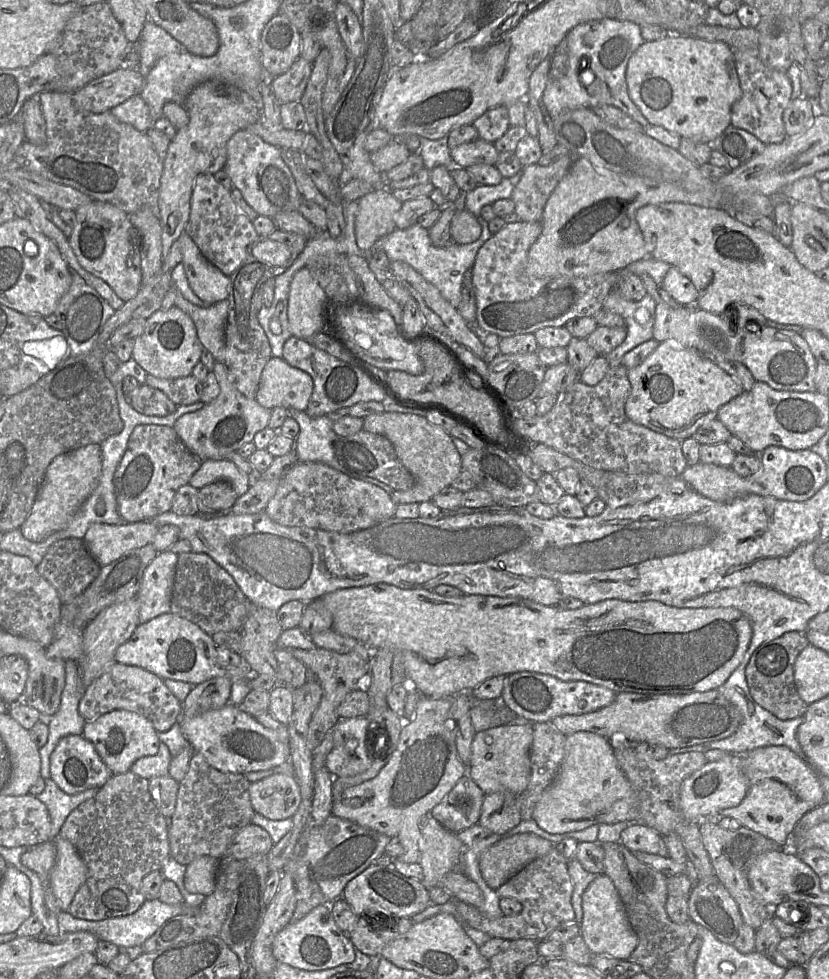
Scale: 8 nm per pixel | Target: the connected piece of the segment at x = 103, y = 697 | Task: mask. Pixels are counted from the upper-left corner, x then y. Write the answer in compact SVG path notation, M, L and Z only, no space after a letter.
M119 663L110 665L86 687L78 704L78 712L85 721L114 710L127 710L142 715L158 732L168 731L181 718L181 703L161 678L144 669Z

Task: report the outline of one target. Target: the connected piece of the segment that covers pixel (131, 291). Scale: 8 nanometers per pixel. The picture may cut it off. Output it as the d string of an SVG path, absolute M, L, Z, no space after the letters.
M96 200L75 212L76 221L68 241L79 264L105 281L124 302L135 298L142 285L140 238L129 215L110 203Z

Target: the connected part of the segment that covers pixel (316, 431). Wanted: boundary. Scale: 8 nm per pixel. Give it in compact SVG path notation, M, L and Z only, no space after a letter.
M288 409L289 416L299 424L299 434L295 438L294 451L300 462L323 463L344 474L351 475L363 482L379 487L379 480L352 472L336 458L335 443L338 436L332 430L332 423L327 415L310 417L305 411Z

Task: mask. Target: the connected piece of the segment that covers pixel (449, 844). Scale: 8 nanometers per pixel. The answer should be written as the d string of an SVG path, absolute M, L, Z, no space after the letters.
M430 814L422 829L418 864L423 870L421 883L427 890L440 885L440 880L461 862L465 846L457 834L447 830Z

